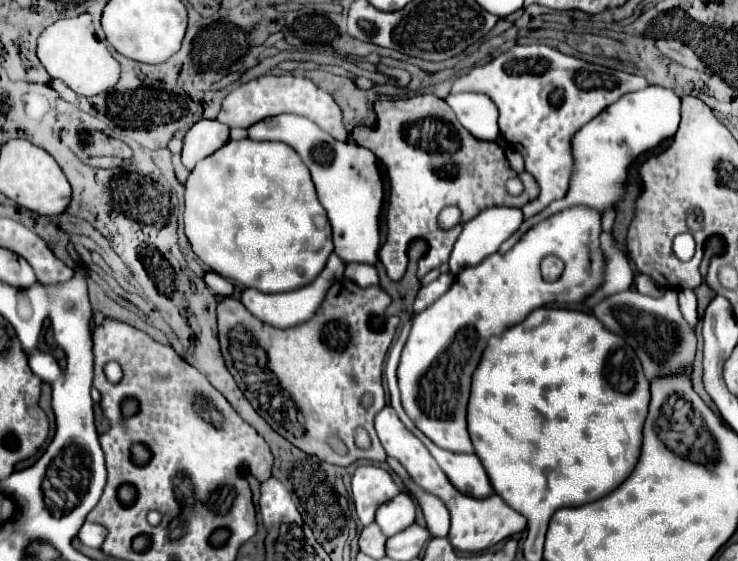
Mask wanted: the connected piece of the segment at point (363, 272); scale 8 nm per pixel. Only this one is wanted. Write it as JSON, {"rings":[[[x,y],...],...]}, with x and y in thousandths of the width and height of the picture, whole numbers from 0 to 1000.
{"rings":[[[473,469],[467,480],[467,494],[481,501],[486,512],[500,512],[500,508],[514,508],[514,494],[505,472],[497,469]]]}

